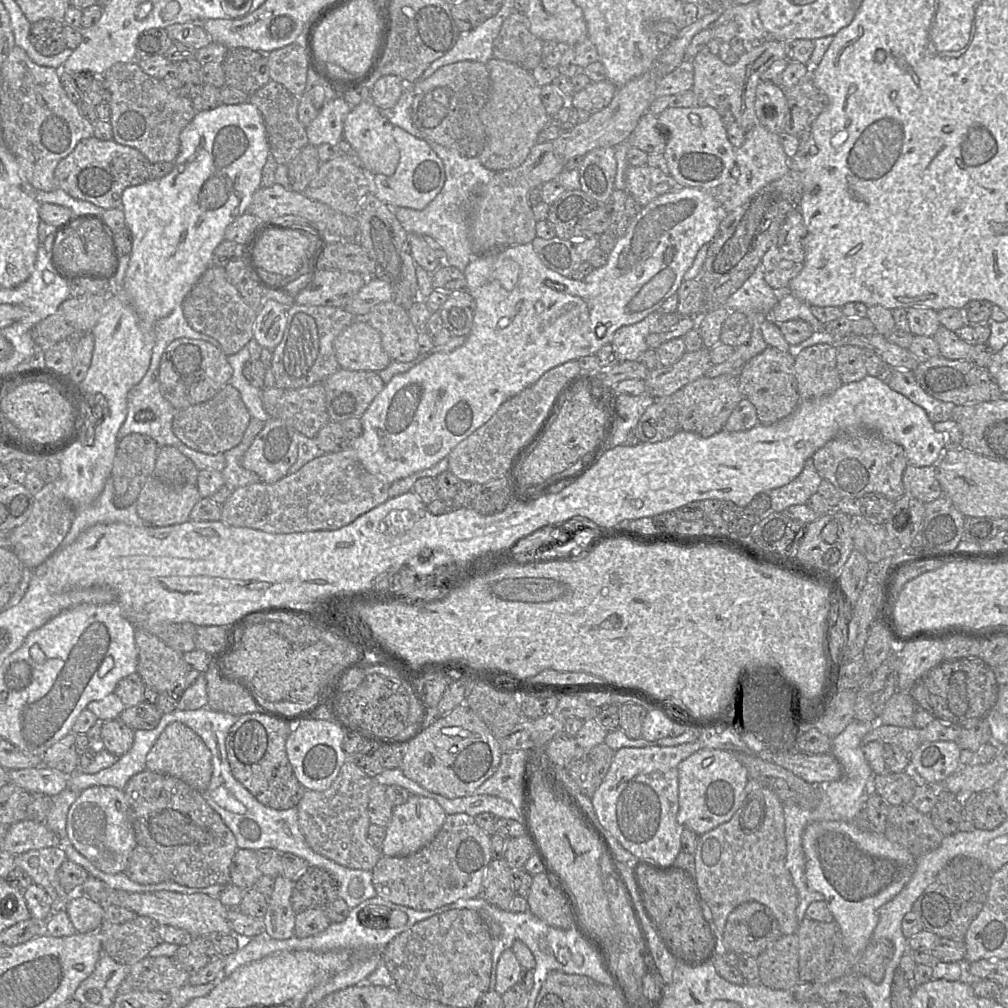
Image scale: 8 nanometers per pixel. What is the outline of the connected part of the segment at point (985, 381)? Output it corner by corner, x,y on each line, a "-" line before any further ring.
939,355
920,362
913,374
927,394
954,405
998,400
1002,395
999,385
988,368
979,367
968,360
951,360

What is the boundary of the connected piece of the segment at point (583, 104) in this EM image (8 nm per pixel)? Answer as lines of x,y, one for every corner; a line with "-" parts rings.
608,79
591,82
584,89
574,93
568,99
568,105
571,108
594,114
610,104
617,89
616,85

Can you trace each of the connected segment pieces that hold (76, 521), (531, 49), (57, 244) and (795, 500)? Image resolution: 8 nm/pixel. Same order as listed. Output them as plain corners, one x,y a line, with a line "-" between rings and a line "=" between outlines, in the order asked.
113,479
106,481
103,491
89,507
76,512
71,527
61,542
60,548
72,544
81,533
97,524
123,522
137,526
149,525
137,513
136,502
128,507
117,507
114,503
=
513,12
503,22
493,44
493,57
532,71
542,62
543,41
530,30
524,13
=
81,219
61,231
52,246
52,259
67,275
82,271
109,273
115,264
111,241
95,219
=
807,459
803,470
793,481
785,486
765,492
771,499
771,510
781,513
790,506
806,504
808,499
818,491
822,480
813,459

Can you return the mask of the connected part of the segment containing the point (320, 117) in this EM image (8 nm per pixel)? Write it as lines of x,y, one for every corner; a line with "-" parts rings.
337,95
325,103
319,110
315,119
305,128
309,144
318,147
328,143
338,146
343,139
343,123
352,107

